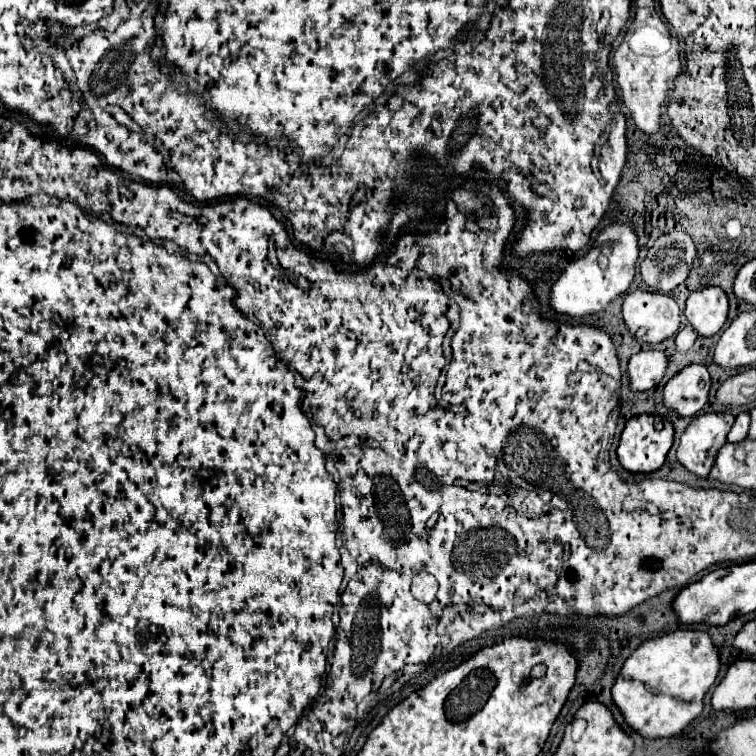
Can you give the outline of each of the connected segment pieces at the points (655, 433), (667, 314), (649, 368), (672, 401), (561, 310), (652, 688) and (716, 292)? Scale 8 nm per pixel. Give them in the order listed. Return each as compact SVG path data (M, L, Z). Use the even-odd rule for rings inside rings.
M638 414L626 422L620 438L618 458L630 472L658 470L674 440L674 426L670 420L656 414Z
M632 290L624 298L622 314L630 334L640 344L658 344L680 330L680 310L672 296Z
M644 348L638 354L634 354L628 362L628 374L630 374L630 386L636 392L650 390L656 386L668 368L668 356L662 350Z
M692 364L668 380L664 388L666 406L680 416L696 416L707 403L710 374L704 365Z
M612 222L602 228L592 244L592 248L578 260L574 260L560 280L552 286L550 304L558 314L568 314L572 318L594 314L604 310L616 296L624 294L636 274L638 260L638 236L630 224Z
M674 630L664 636L650 638L642 642L624 662L620 676L614 682L612 698L616 706L622 710L626 722L642 736L642 738L668 738L682 732L704 708L704 694L714 684L720 670L720 656L718 648L712 644L708 632L700 630Z
M720 286L700 288L688 296L684 314L700 336L714 336L726 322L728 296Z

